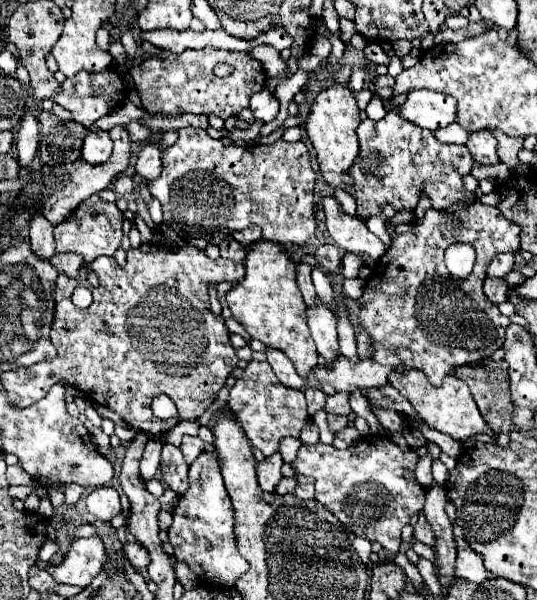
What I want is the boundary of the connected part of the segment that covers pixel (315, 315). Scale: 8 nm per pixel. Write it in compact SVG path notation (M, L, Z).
M318 303L314 309L308 307L308 327L318 347L318 353L326 359L326 369L332 369L336 357L340 355L336 335L336 315L322 303Z

